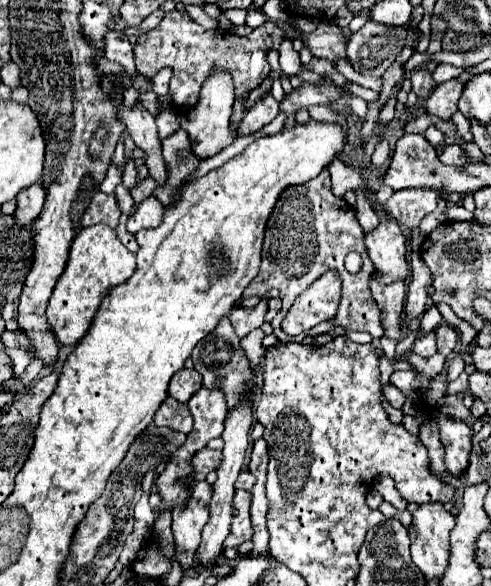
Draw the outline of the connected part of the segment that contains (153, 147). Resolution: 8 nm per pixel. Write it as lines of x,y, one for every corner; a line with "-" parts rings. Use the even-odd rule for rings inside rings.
141,104
133,108
119,106
119,116
125,122
125,132
133,138
133,142
145,152
145,166
149,168
149,176
157,184
165,184
169,174
165,160
161,156
161,140
155,126
155,116
151,116

